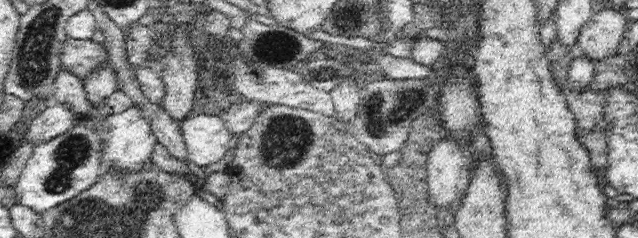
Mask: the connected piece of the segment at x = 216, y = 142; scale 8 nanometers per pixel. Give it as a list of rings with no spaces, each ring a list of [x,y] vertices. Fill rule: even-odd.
[[[189,115],[183,120],[181,132],[187,161],[197,170],[217,164],[228,151],[231,135],[221,115]]]

